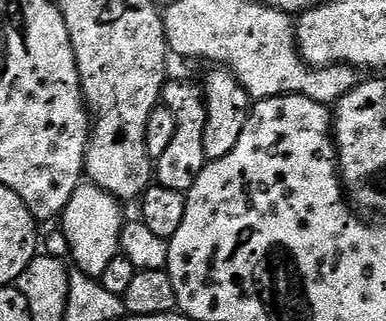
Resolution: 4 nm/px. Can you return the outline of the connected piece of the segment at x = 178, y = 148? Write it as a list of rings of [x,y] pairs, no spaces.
[[[166,81],[161,102],[175,116],[175,136],[163,156],[155,160],[155,182],[163,188],[175,188],[175,192],[187,192],[199,180],[199,172],[207,164],[203,152],[203,128],[207,128],[207,108],[202,87],[193,82]]]

